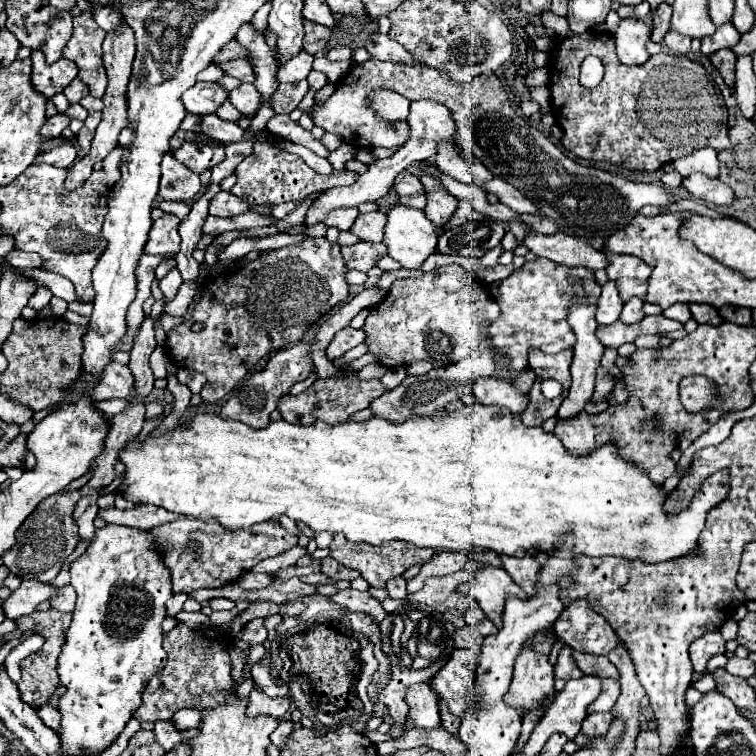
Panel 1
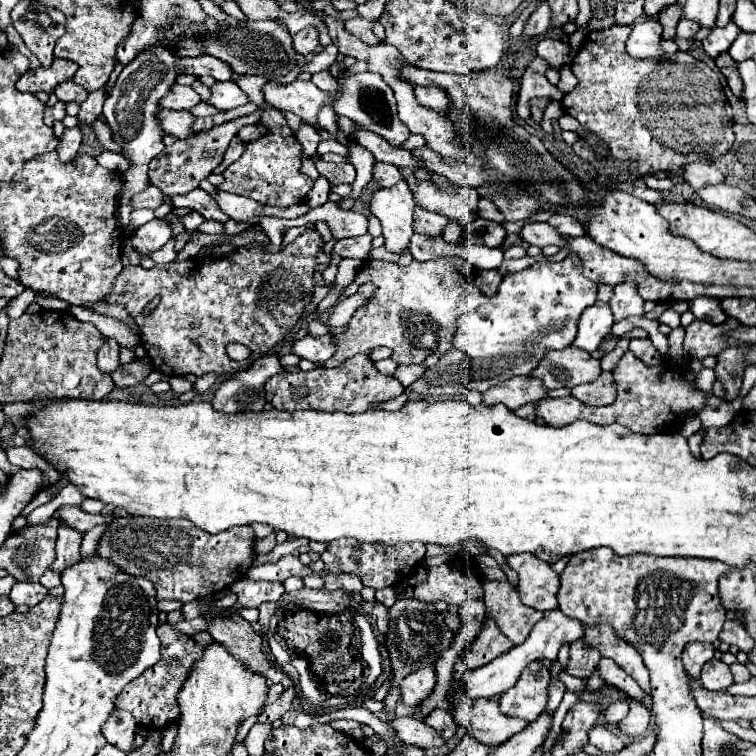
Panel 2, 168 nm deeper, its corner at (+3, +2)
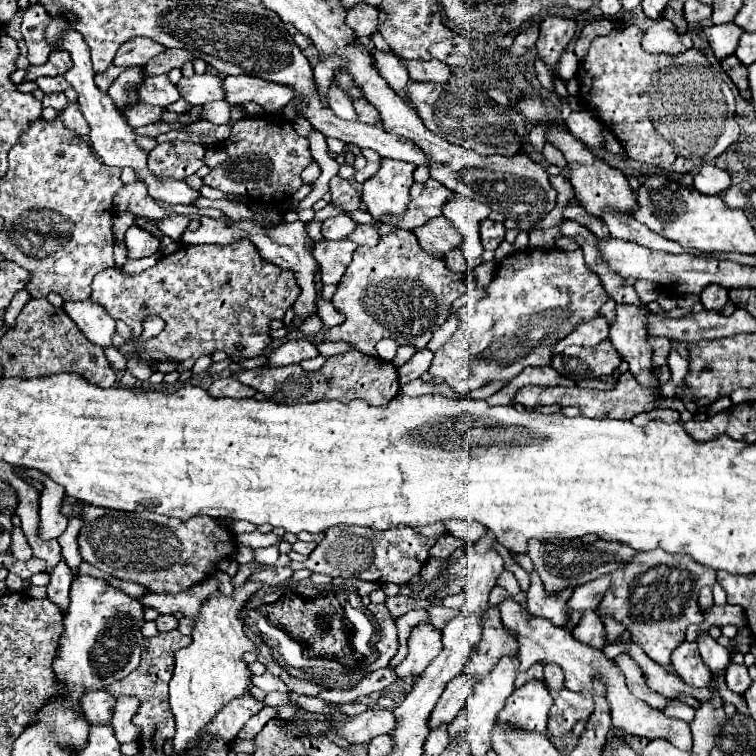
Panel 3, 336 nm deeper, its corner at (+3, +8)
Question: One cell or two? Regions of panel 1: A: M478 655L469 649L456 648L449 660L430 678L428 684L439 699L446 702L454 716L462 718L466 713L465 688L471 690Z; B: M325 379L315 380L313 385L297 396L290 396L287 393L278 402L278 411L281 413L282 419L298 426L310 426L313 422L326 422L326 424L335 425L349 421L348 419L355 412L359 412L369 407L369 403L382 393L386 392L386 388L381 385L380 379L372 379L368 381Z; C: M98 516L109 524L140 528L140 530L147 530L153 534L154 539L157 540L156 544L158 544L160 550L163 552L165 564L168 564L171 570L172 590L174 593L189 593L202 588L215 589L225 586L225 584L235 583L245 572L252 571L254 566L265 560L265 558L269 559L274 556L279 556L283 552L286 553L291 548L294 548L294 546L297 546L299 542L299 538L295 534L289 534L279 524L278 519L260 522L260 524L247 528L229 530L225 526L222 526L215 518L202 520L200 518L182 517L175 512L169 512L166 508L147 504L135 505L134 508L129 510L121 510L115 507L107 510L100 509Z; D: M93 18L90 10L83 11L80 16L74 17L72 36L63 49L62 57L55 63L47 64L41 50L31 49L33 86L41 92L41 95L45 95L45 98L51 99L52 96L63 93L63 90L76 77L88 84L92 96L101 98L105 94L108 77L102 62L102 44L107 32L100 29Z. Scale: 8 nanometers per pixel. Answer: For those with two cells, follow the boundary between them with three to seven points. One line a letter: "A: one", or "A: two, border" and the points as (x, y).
A: one
B: one
C: two, border (181, 516), (173, 521), (156, 525), (153, 528), (150, 527), (147, 530)
D: two, border (61, 57), (71, 60), (75, 64), (78, 76)

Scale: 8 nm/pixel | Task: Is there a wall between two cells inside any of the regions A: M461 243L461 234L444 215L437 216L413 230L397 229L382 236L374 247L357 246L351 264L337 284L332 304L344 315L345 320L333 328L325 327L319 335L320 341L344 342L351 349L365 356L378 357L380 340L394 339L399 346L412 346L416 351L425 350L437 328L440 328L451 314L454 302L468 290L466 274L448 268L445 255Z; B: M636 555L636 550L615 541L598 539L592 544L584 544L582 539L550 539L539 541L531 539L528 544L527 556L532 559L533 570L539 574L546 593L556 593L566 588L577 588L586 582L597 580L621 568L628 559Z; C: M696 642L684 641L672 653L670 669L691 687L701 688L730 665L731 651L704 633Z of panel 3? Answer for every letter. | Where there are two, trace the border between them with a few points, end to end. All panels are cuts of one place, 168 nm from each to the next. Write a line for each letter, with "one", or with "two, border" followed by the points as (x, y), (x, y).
A: two, border (411, 230), (417, 238), (417, 242), (425, 251), (444, 257)
B: one
C: two, border (697, 642), (698, 653), (713, 676)

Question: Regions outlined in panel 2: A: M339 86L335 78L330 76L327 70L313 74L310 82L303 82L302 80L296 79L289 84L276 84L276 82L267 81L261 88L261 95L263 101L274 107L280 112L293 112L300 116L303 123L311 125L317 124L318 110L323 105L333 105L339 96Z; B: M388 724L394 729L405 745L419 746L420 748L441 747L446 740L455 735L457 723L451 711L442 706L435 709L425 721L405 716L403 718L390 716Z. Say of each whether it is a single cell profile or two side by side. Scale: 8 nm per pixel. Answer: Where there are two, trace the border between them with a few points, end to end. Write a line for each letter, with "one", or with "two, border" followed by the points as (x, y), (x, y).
A: two, border (310, 81), (327, 92), (337, 91)
B: two, border (425, 721), (434, 730), (444, 741)

